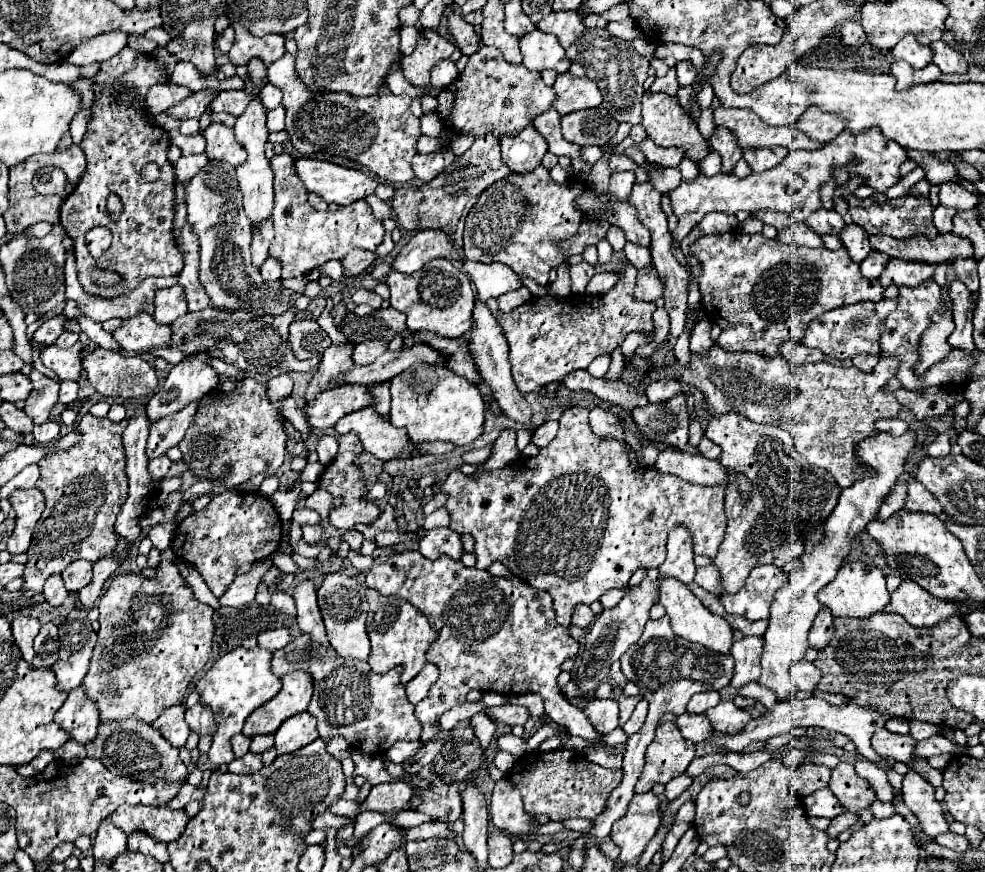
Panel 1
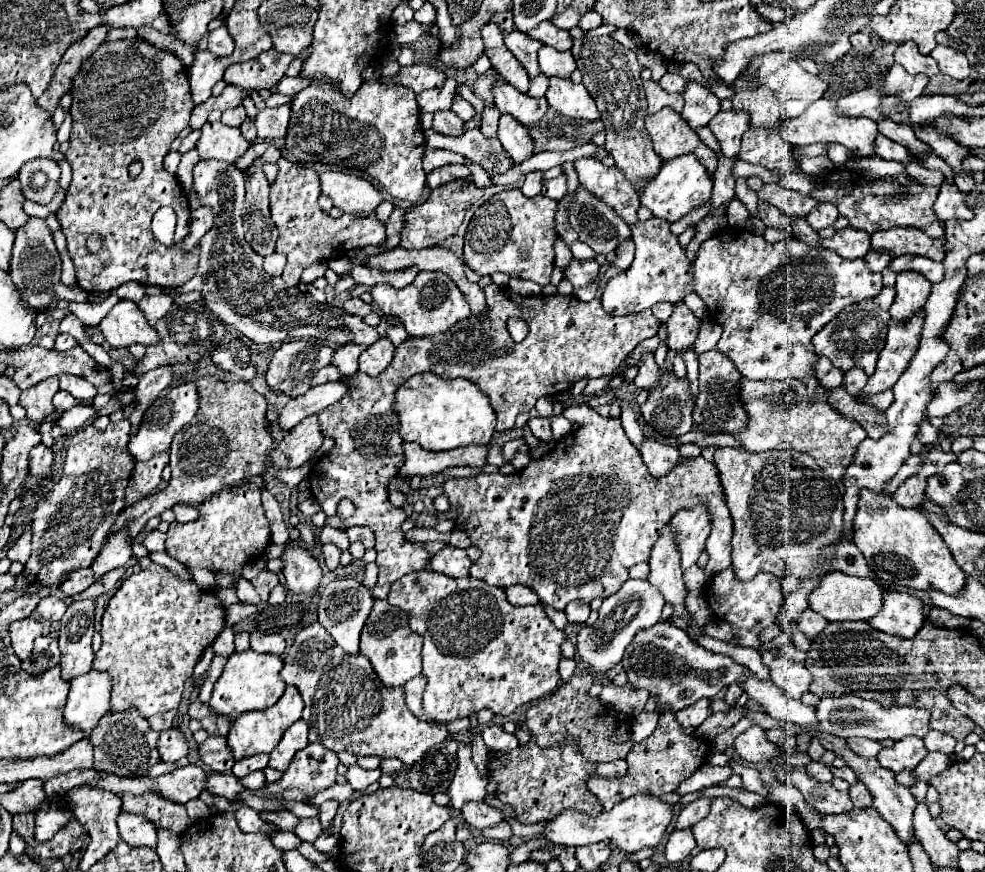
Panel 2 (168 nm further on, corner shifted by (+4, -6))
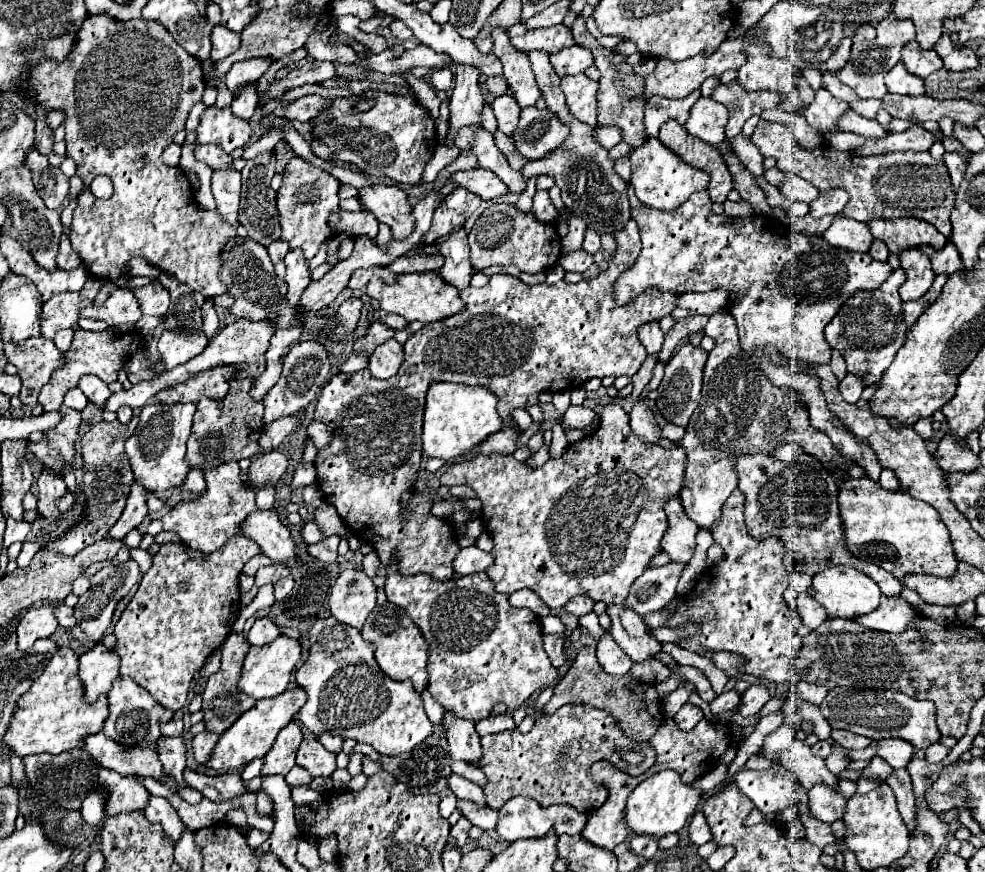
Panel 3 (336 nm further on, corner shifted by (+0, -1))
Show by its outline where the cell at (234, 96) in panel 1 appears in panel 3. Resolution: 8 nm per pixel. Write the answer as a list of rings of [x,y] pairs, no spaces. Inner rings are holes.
[[[246,89],[246,91],[242,91],[238,97],[234,97],[234,101],[232,101],[230,107],[232,107],[232,113],[234,113],[236,117],[248,121],[248,119],[254,115],[256,107],[258,107],[256,91],[254,91],[254,89]]]

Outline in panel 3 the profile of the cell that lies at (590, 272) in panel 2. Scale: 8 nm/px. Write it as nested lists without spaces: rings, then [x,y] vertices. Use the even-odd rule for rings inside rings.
[[[580,249],[580,251],[574,251],[574,253],[562,255],[558,263],[560,263],[566,271],[584,273],[588,267],[592,267],[592,265],[594,265],[594,255],[590,255],[590,253],[586,253],[584,249]]]

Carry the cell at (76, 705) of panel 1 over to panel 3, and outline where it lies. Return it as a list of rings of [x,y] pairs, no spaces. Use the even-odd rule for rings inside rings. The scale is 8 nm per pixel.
[[[98,643],[94,649],[80,655],[78,675],[84,685],[84,701],[96,703],[98,697],[112,689],[112,683],[118,679],[120,657],[108,647]]]

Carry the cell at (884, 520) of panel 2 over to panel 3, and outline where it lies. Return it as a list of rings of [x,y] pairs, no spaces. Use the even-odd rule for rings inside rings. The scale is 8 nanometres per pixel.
[[[862,477],[840,481],[840,515],[844,521],[846,545],[852,555],[880,565],[896,579],[916,573],[934,577],[956,575],[958,561],[952,551],[950,533],[932,505],[918,501],[908,493],[882,489],[880,483]]]

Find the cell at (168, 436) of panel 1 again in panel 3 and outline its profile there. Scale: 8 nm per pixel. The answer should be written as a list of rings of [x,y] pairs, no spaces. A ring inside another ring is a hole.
[[[134,481],[132,489],[130,489],[130,495],[128,495],[128,501],[126,501],[126,507],[124,507],[120,519],[110,529],[108,535],[112,535],[112,537],[124,537],[132,529],[136,529],[142,523],[142,519],[148,515],[148,505],[146,505],[148,495],[152,495],[152,491],[146,489],[140,481]]]

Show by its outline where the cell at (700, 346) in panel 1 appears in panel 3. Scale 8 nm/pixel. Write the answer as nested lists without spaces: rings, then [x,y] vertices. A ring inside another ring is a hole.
[[[726,311],[714,313],[704,333],[714,337],[716,345],[708,353],[704,365],[702,399],[690,417],[686,435],[678,443],[688,455],[684,487],[680,493],[682,507],[700,529],[710,529],[720,519],[724,501],[736,489],[732,457],[740,453],[770,453],[774,447],[784,445],[782,435],[790,421],[794,401],[790,395],[784,399],[784,393],[790,393],[790,387],[772,385],[760,373],[756,361],[740,349],[736,321]]]

